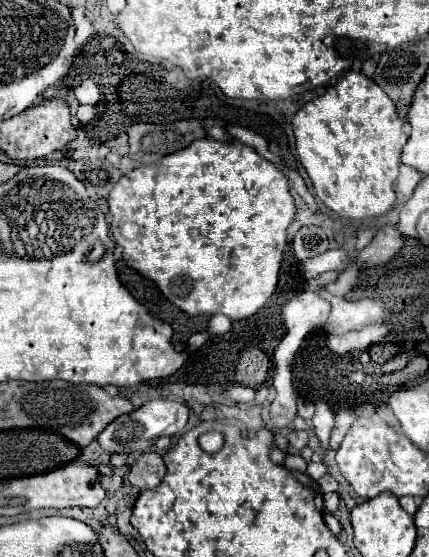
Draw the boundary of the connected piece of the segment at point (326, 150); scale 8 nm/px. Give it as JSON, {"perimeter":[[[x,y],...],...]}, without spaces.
{"perimeter":[[[347,71],[345,77],[339,77],[323,97],[305,103],[291,119],[291,125],[295,131],[295,149],[299,159],[313,181],[317,197],[329,209],[349,219],[377,217],[389,211],[395,201],[393,183],[399,175],[399,157],[407,137],[403,133],[403,123],[397,117],[393,101],[385,95],[385,91],[381,91],[381,87],[377,87],[377,83],[373,83],[363,73]]]}

